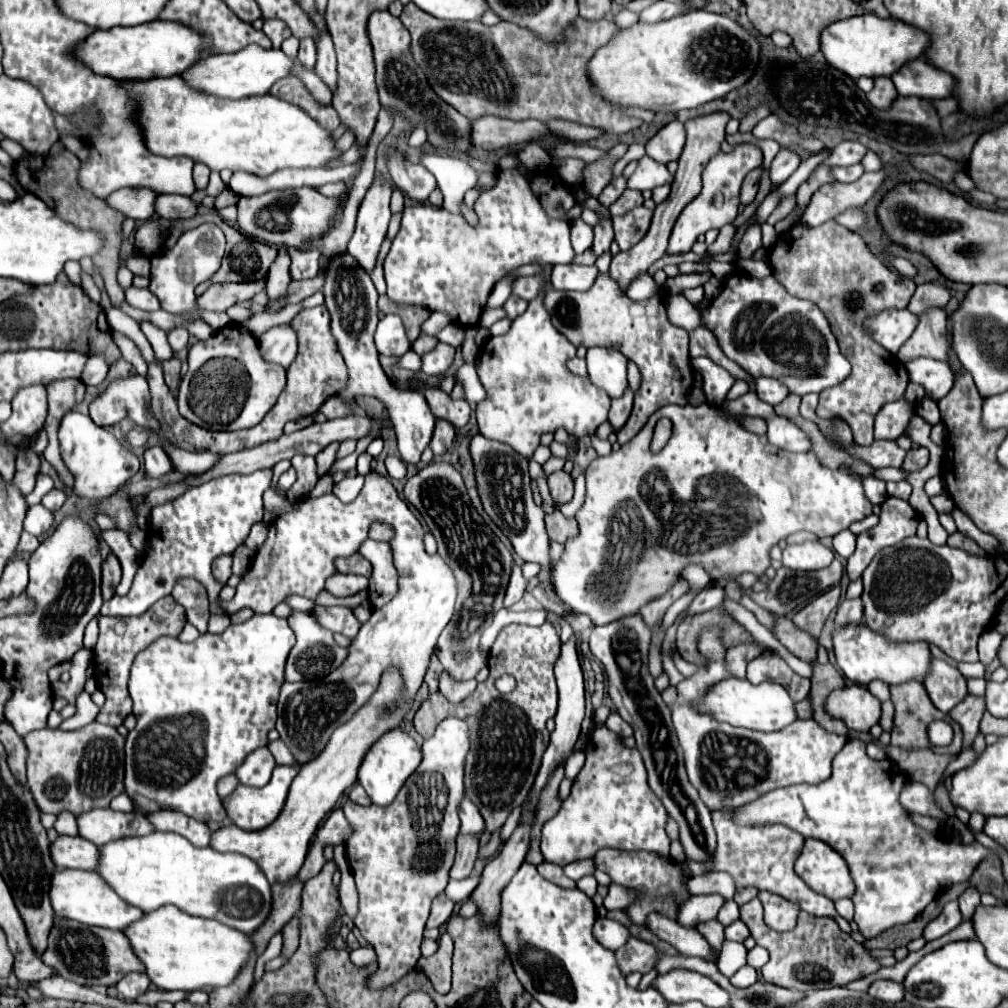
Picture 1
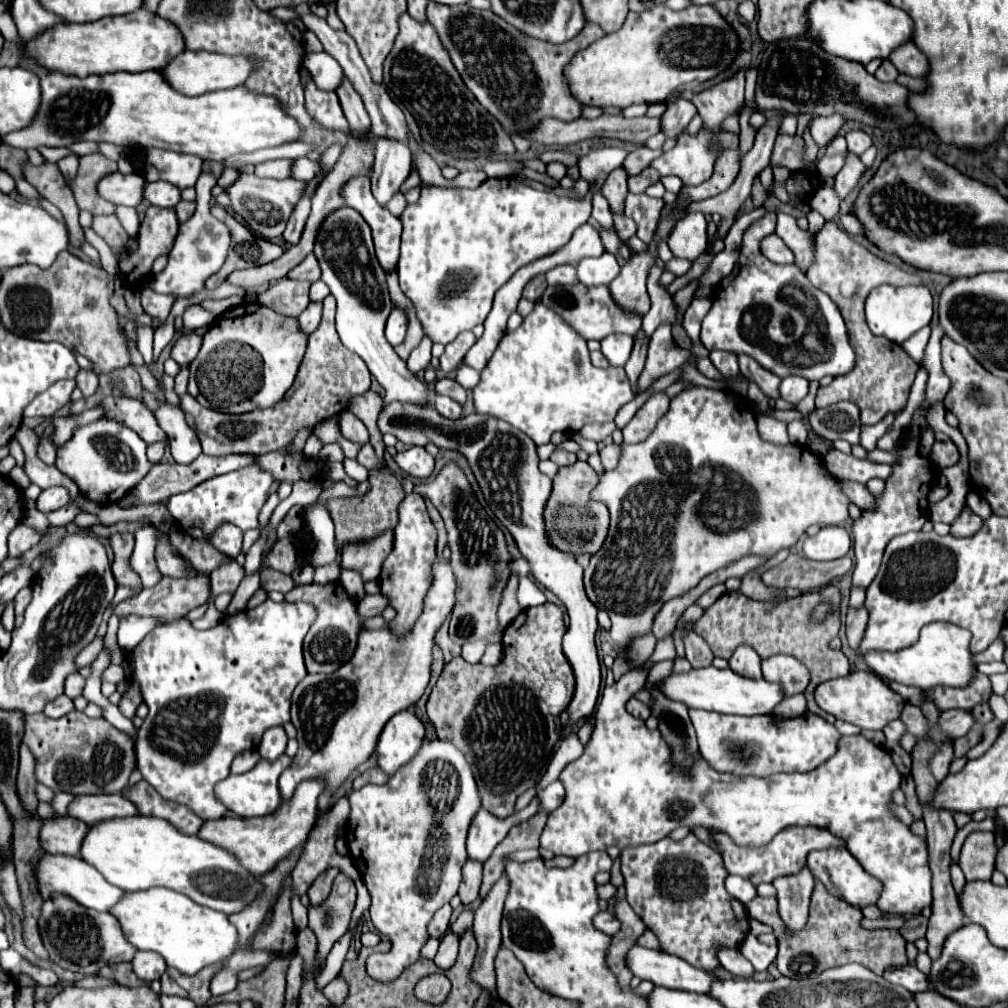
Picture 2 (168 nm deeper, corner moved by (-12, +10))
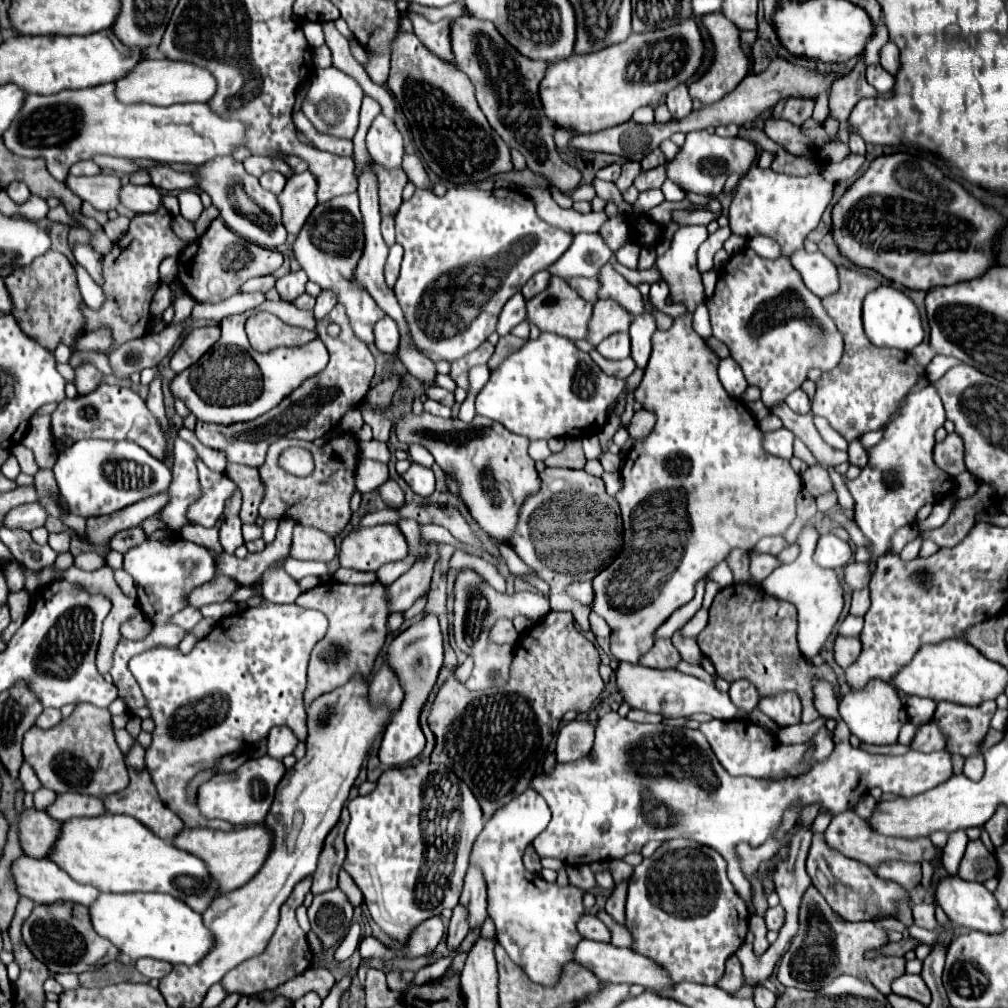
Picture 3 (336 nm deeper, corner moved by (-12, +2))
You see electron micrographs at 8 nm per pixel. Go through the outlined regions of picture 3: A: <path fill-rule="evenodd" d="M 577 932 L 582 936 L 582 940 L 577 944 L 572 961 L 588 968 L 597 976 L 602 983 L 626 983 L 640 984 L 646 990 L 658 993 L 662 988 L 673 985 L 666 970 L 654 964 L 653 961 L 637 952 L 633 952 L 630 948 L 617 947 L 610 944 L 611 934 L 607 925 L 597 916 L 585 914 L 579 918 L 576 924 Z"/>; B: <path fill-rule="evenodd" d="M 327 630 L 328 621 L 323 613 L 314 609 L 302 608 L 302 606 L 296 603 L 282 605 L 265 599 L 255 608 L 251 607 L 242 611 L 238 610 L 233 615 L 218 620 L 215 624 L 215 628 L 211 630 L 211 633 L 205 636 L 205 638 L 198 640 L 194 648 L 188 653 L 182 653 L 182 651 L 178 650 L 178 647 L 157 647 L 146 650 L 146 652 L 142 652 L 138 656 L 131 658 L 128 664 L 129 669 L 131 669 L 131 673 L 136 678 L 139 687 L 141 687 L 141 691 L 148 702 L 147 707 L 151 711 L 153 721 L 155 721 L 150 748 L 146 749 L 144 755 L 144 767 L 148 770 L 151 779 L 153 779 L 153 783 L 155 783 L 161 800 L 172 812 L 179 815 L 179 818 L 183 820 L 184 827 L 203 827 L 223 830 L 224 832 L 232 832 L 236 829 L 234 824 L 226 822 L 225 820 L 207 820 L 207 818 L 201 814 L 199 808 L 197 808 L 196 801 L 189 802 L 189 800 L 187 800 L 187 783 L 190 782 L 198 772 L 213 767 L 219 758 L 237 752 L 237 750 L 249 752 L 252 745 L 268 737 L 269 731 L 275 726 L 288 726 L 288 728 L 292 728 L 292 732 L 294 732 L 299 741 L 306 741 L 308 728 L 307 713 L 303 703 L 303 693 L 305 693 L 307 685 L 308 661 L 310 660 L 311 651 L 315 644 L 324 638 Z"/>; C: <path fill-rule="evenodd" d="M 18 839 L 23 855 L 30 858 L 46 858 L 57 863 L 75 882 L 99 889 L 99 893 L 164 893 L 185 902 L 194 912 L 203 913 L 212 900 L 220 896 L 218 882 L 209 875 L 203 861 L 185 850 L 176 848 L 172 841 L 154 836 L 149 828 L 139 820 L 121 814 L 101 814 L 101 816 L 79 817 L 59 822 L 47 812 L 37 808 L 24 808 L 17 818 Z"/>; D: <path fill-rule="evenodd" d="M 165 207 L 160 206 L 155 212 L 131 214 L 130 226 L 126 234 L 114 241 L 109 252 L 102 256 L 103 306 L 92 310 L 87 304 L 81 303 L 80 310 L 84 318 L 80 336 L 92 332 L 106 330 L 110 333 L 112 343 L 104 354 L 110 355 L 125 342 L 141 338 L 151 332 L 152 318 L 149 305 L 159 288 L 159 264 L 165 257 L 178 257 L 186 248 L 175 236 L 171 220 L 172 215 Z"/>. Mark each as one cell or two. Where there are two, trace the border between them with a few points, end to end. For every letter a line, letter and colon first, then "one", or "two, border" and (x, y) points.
A: two, border (582, 938), (586, 937), (609, 943)
B: one
C: two, border (61, 822), (56, 840), (52, 844), (48, 856)
D: one

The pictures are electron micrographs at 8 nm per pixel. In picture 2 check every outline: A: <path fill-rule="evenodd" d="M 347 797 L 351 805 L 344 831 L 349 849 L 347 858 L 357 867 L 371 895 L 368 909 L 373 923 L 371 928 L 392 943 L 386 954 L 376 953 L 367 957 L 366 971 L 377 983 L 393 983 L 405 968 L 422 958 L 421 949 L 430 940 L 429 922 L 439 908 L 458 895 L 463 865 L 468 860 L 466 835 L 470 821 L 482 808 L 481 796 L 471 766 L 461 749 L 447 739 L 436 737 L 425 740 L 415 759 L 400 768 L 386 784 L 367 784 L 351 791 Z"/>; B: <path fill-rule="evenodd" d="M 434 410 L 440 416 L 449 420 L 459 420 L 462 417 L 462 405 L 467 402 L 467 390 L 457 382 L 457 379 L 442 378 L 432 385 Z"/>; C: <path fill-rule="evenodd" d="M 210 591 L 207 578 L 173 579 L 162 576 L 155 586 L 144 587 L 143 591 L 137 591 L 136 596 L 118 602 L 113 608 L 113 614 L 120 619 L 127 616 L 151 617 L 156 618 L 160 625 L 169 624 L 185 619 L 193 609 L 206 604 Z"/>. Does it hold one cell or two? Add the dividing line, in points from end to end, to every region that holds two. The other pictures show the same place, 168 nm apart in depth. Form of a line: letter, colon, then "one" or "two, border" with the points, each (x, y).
A: one
B: two, border (435, 396), (451, 397), (461, 405)
C: one

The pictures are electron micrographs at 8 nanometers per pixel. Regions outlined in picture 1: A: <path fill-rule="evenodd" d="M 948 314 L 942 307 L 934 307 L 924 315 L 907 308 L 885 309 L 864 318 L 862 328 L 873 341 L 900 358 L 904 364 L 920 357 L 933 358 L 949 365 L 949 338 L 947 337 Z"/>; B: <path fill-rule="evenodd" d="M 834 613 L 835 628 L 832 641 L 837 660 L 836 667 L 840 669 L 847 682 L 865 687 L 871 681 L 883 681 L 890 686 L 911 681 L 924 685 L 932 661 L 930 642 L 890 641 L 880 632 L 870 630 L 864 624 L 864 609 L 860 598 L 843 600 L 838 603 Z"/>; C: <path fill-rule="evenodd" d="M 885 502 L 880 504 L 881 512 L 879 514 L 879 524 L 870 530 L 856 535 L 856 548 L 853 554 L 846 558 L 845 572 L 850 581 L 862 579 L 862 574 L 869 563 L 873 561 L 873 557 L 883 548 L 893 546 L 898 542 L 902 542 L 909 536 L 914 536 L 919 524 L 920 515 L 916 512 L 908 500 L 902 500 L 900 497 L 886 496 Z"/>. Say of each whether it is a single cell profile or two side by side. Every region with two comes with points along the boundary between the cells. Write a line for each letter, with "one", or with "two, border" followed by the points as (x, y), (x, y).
A: two, border (918, 315), (916, 327), (898, 349), (896, 355)
B: two, border (863, 623), (850, 622), (842, 626), (835, 625)
C: one

